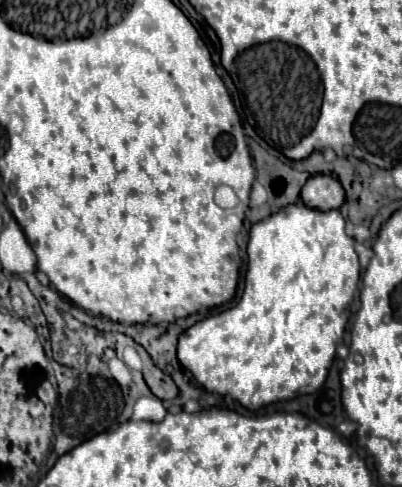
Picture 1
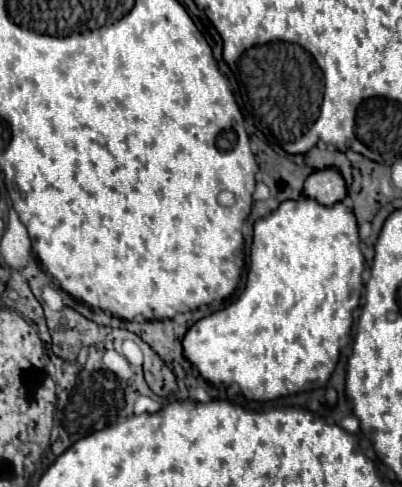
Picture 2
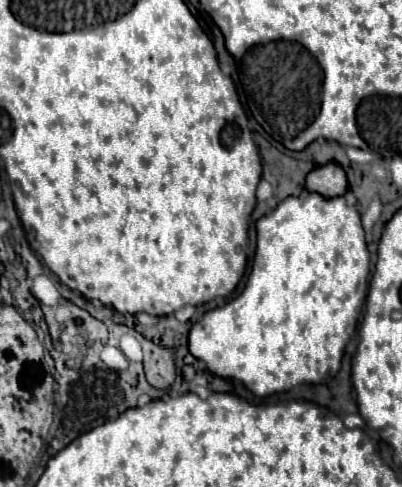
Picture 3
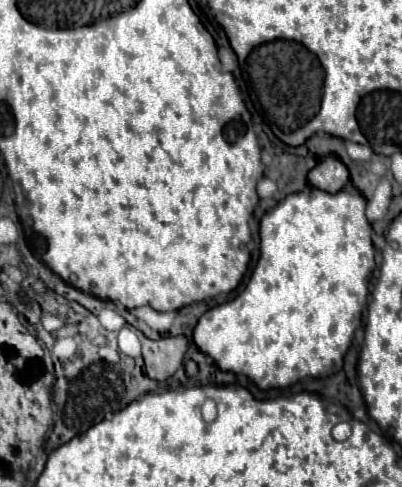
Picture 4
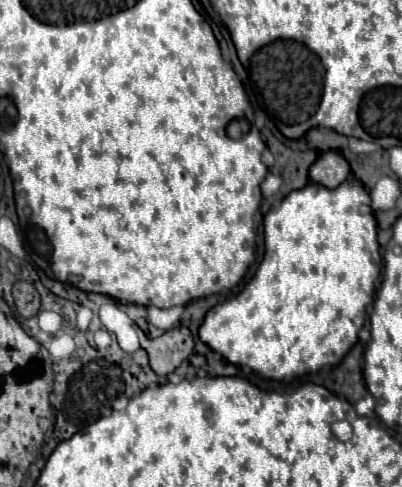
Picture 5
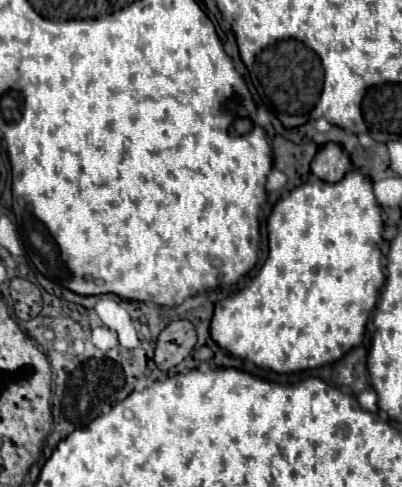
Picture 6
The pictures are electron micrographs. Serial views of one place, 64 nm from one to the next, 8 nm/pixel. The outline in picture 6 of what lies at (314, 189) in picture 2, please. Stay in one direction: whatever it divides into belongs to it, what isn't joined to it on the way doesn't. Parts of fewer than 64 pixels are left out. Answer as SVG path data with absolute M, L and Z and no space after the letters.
M326 144L318 150L316 158L310 164L310 170L316 178L328 184L336 184L352 170L352 164L338 144Z

